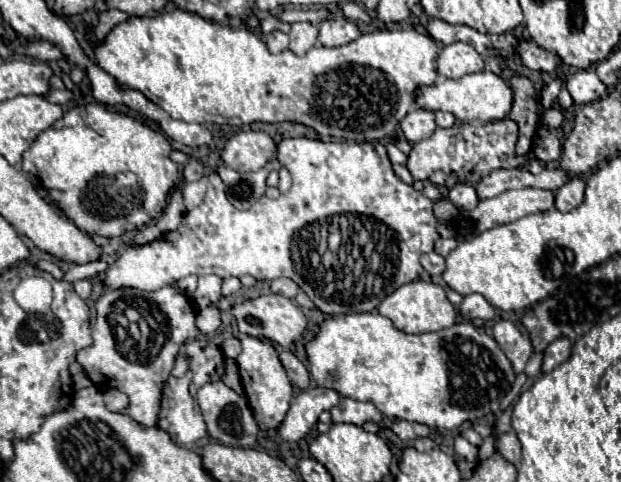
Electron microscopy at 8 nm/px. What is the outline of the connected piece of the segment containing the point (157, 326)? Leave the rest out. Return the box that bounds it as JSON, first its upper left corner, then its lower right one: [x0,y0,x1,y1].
[76,286,198,428]

